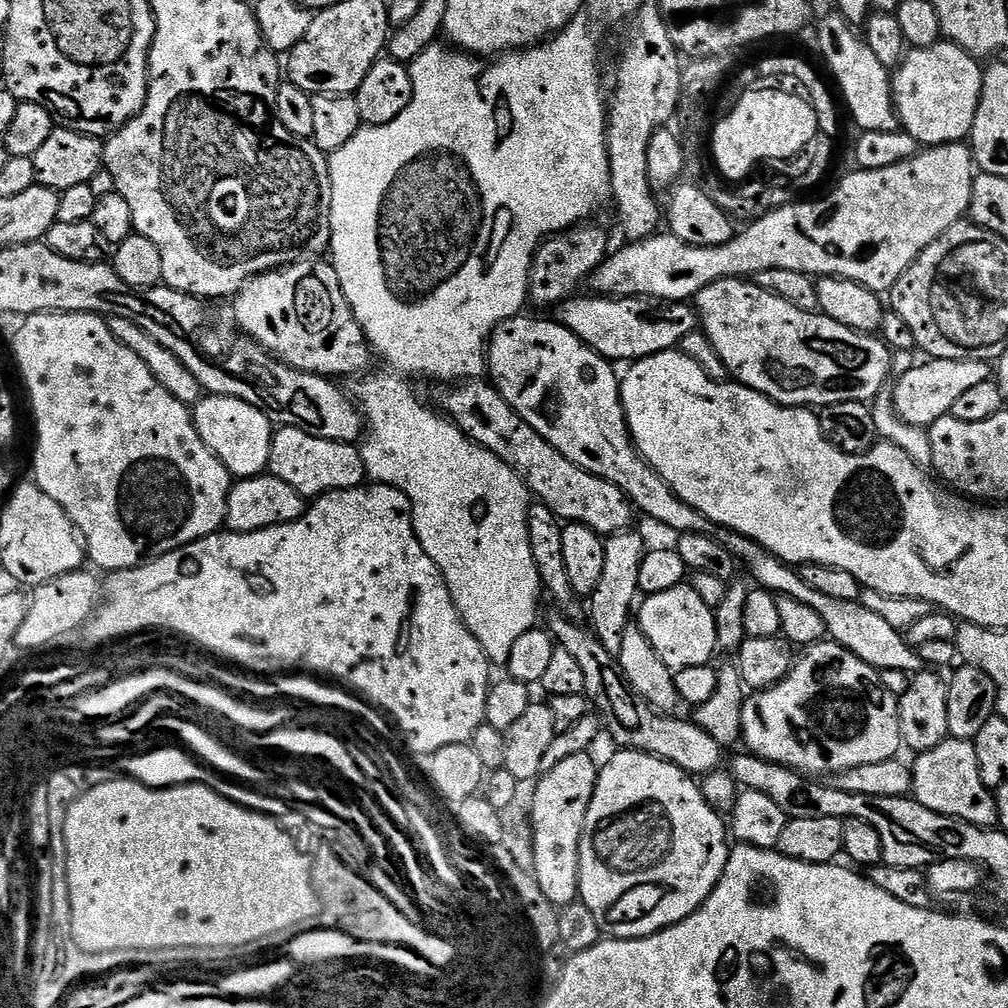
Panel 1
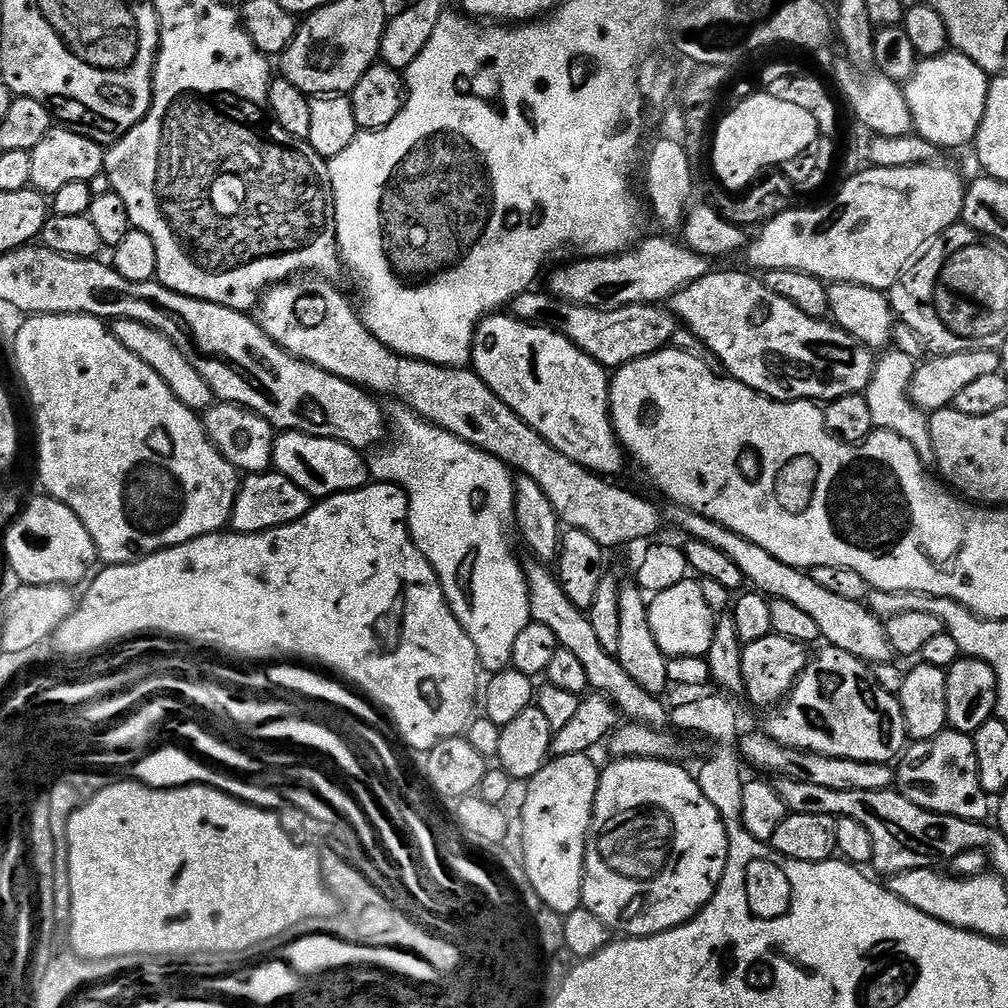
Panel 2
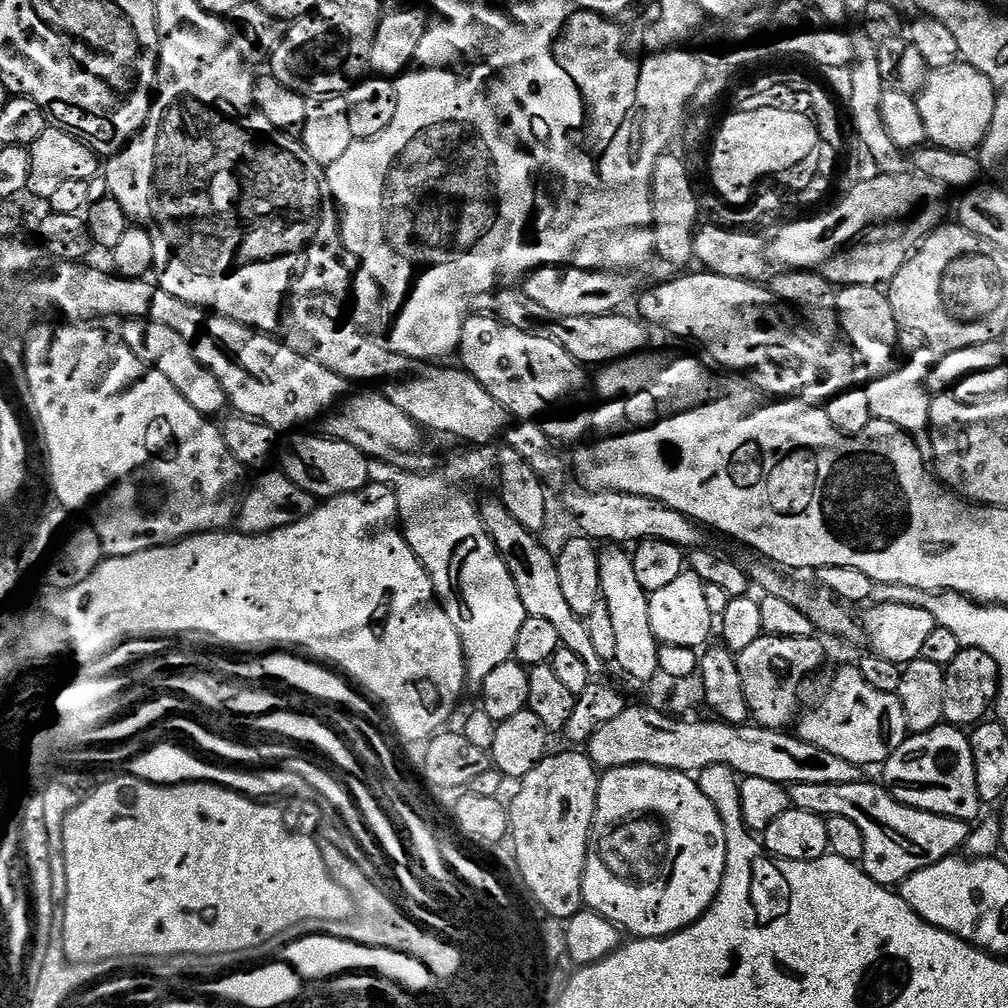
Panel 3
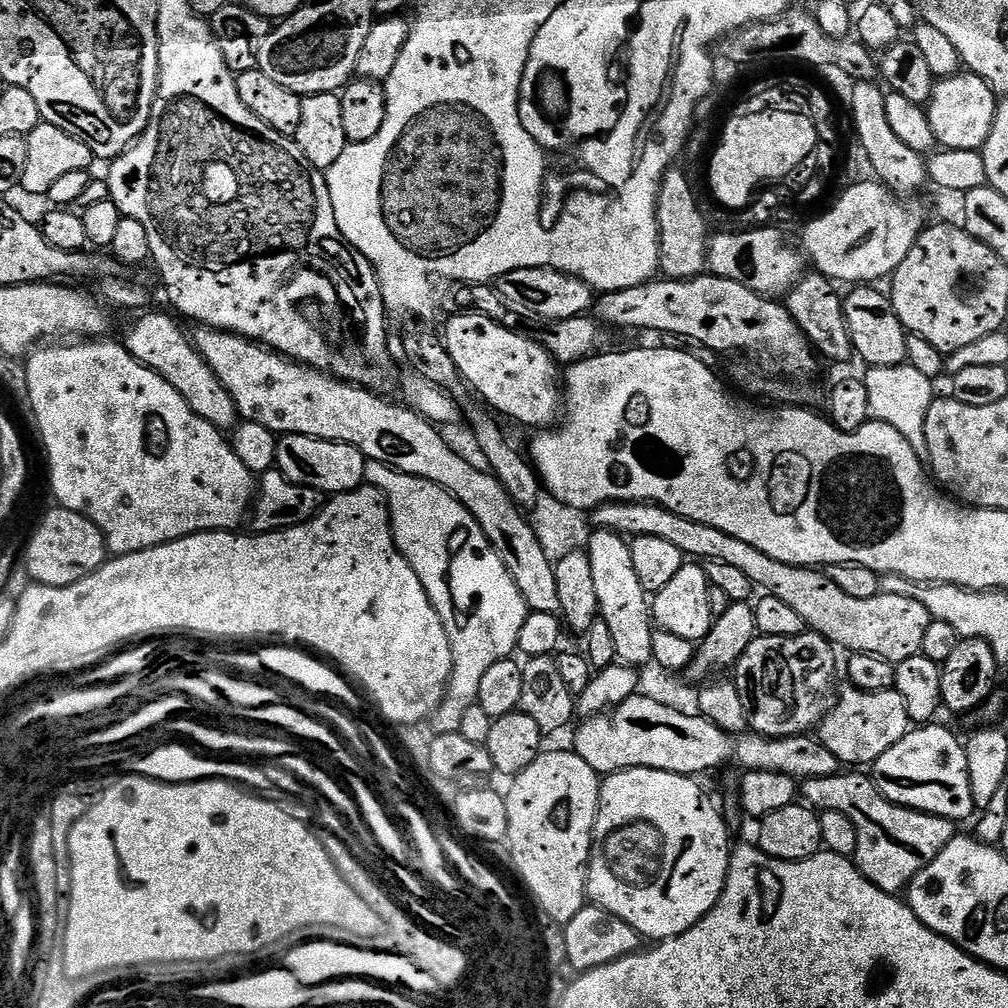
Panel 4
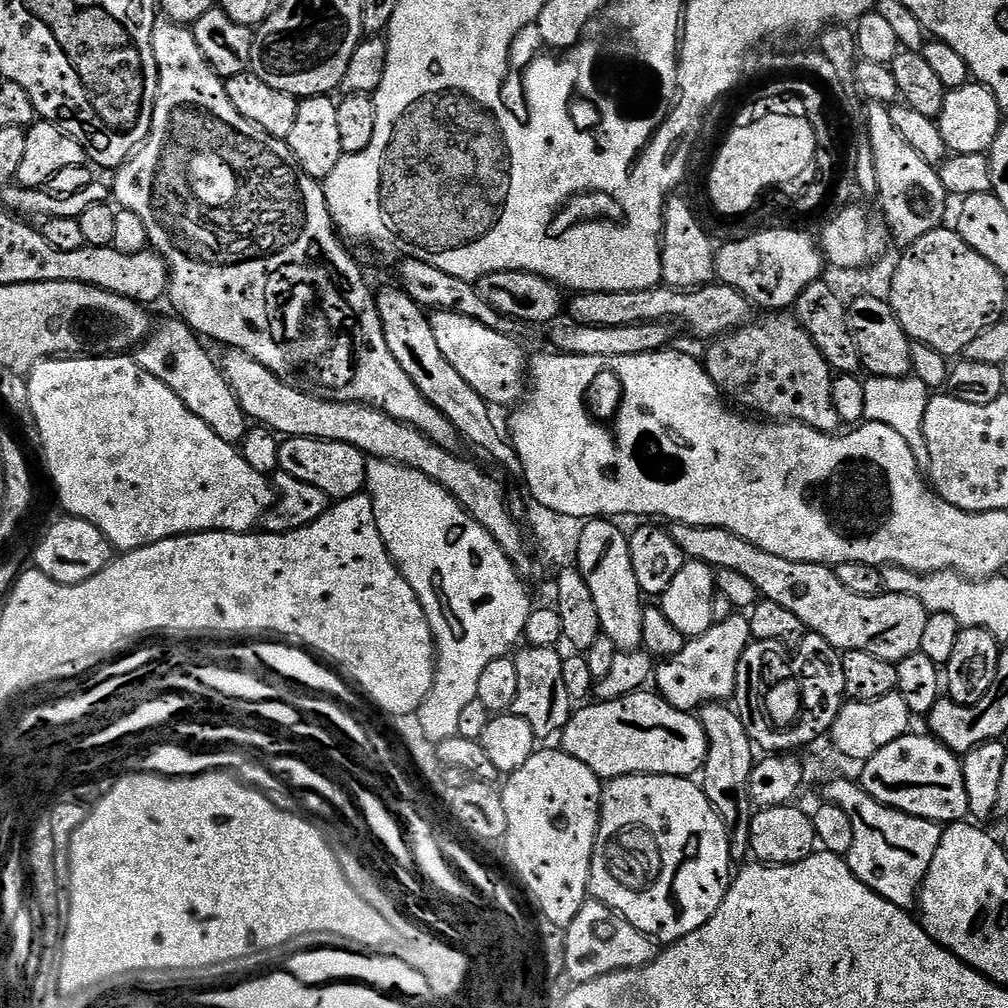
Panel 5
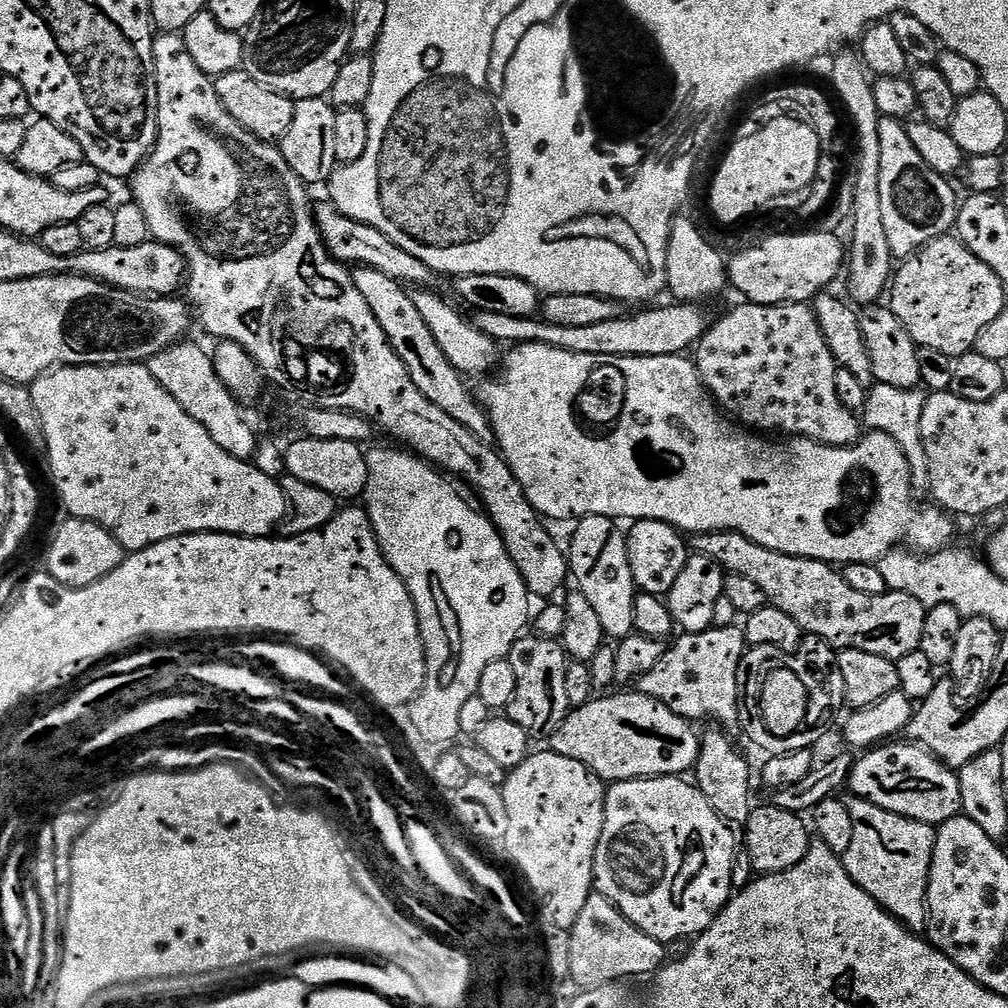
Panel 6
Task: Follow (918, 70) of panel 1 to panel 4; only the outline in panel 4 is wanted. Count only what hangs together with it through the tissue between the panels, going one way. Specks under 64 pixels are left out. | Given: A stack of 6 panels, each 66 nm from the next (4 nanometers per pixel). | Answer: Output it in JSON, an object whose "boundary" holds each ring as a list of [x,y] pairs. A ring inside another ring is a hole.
{"boundary":[[[962,70],[957,76],[946,76],[935,81],[932,96],[926,105],[930,130],[941,149],[980,150],[994,126],[998,103],[997,93],[972,72]]]}

